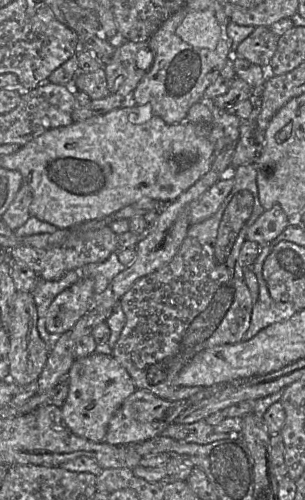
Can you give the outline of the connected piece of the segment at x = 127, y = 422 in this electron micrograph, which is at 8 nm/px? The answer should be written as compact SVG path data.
M223 382L206 387L187 399L170 401L164 400L146 389L137 389L128 396L110 419L107 427L105 441L112 445L142 442L157 436L175 421L176 417L187 408L203 399L214 396L216 392L223 391L229 382Z

